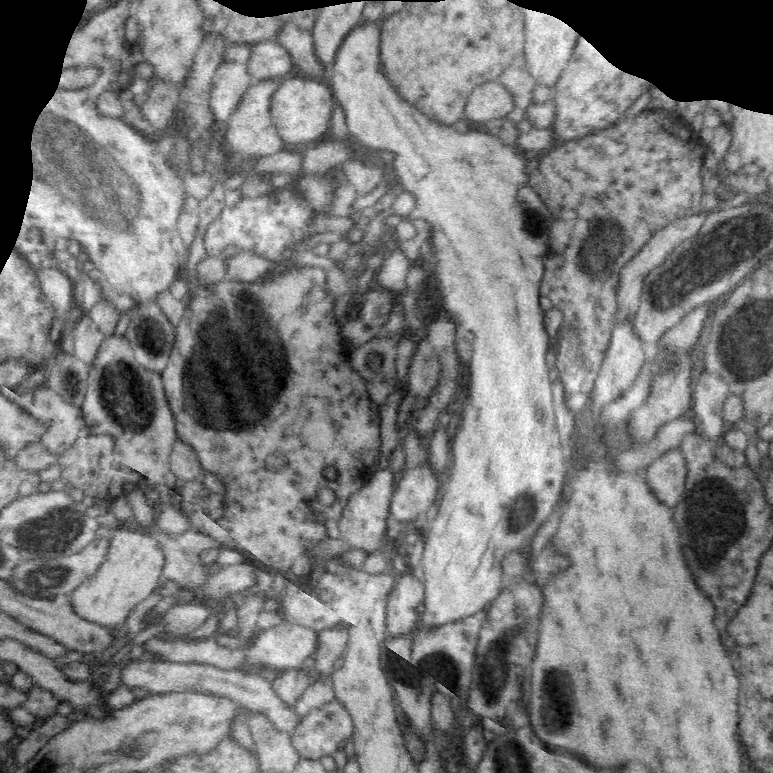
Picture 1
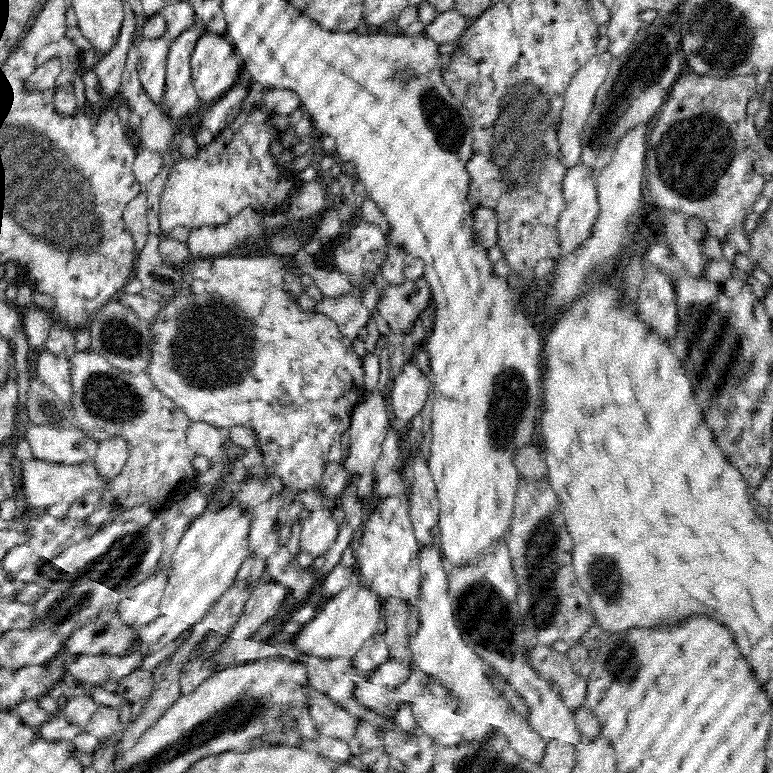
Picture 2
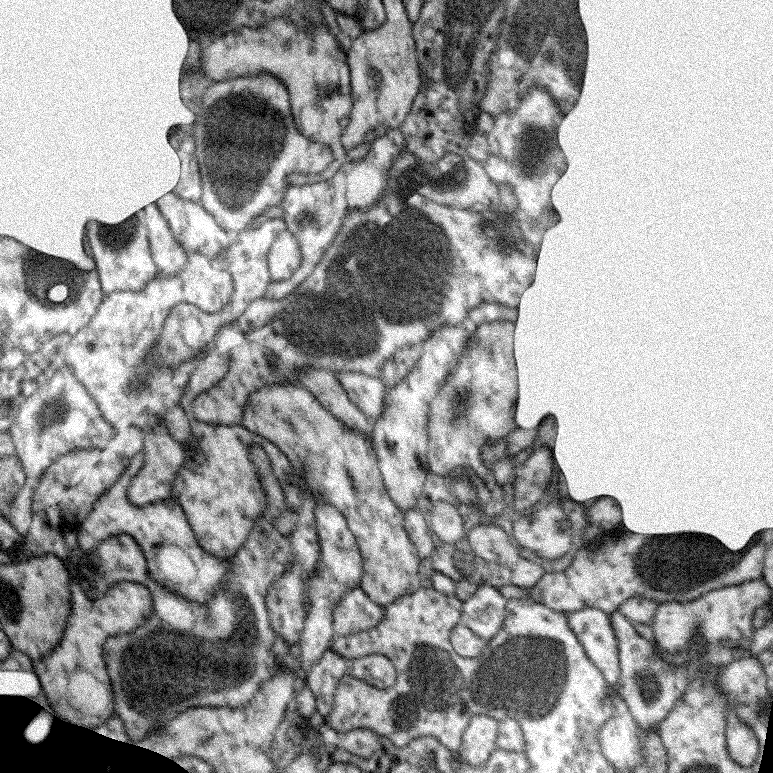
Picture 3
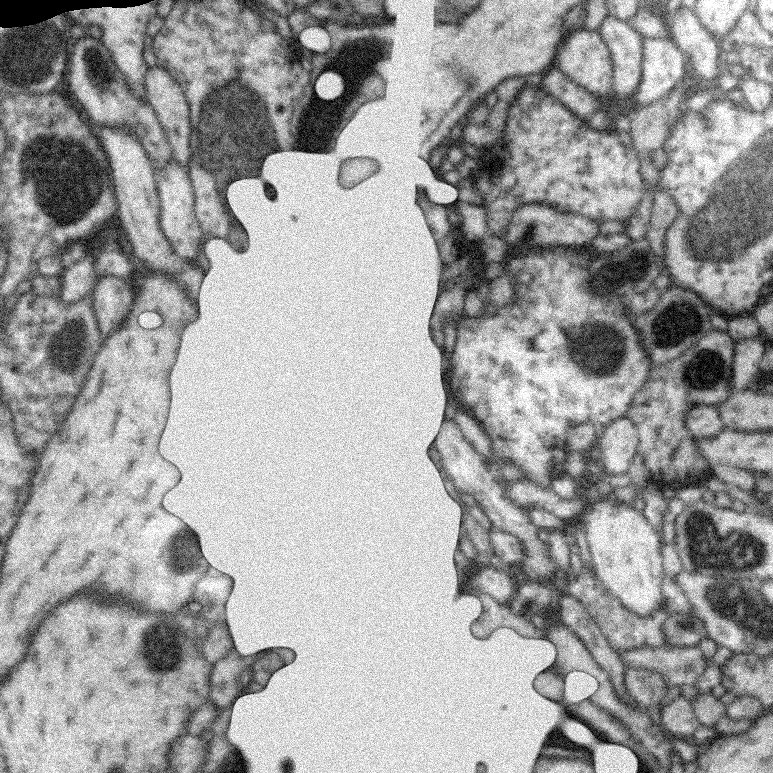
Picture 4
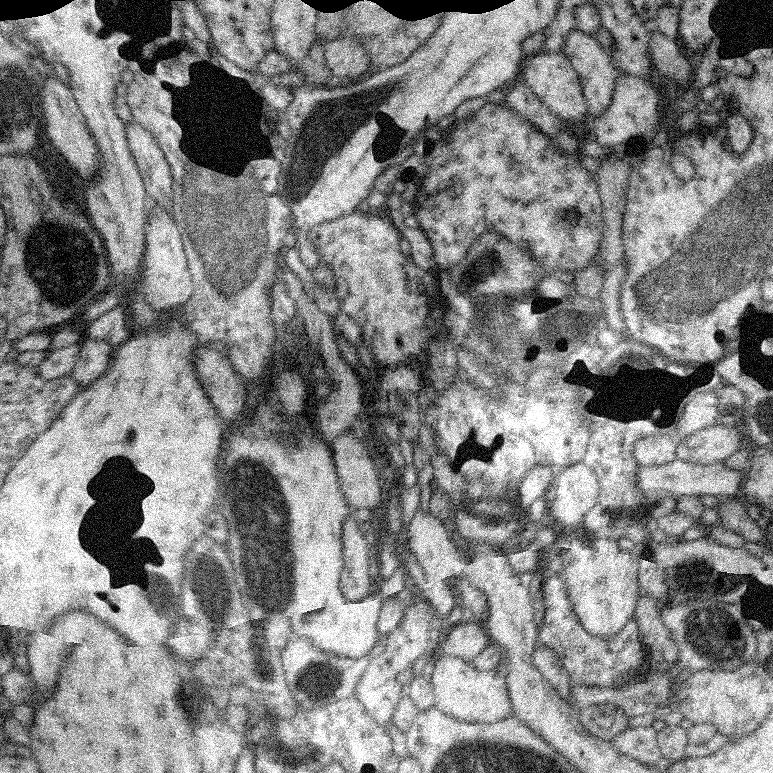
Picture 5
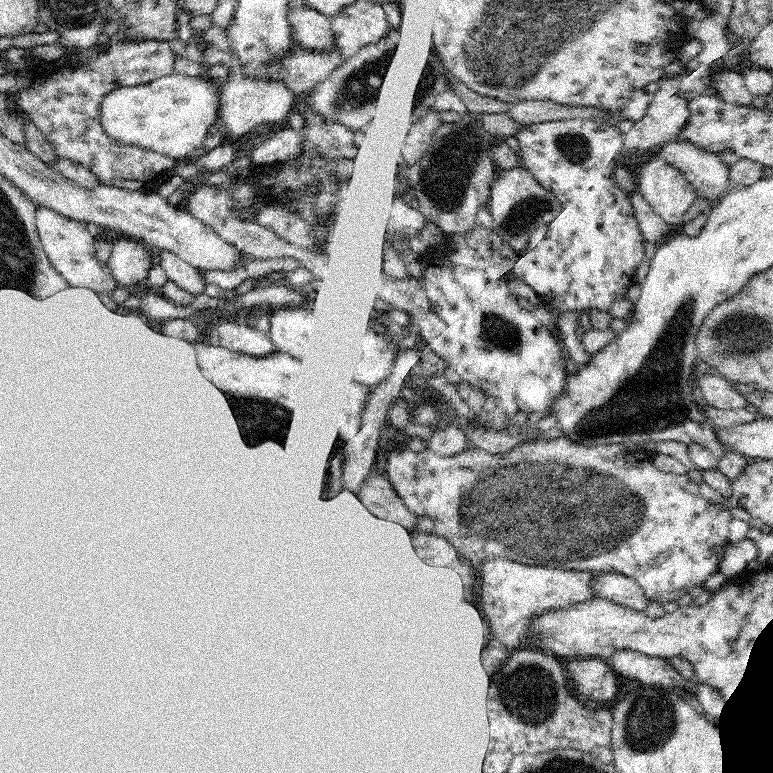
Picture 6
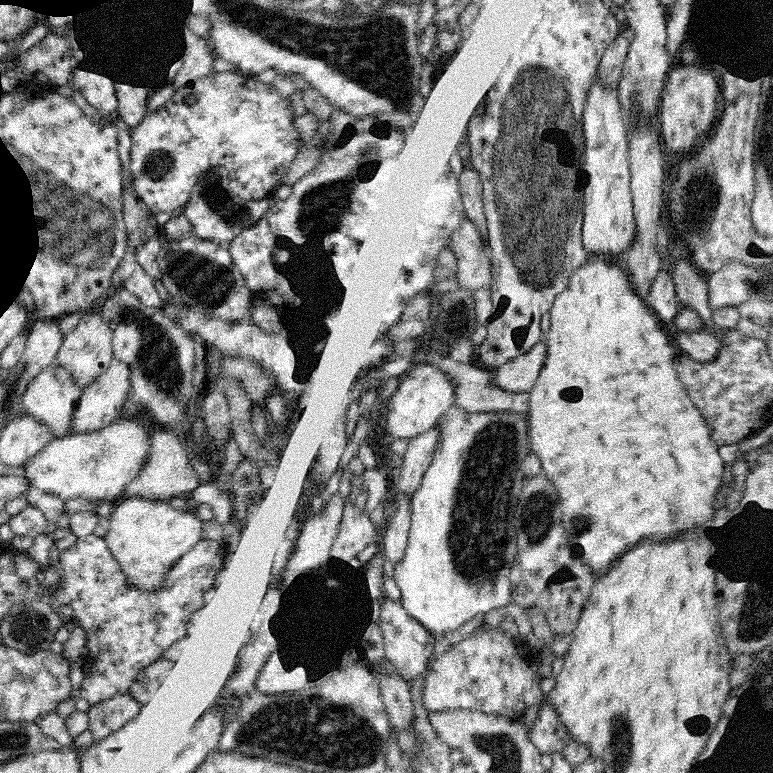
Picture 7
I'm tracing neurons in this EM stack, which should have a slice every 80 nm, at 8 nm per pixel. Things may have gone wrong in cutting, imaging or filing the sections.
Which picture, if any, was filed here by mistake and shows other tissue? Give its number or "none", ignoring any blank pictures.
3

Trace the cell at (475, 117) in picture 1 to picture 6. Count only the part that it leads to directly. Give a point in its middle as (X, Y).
(718, 392)

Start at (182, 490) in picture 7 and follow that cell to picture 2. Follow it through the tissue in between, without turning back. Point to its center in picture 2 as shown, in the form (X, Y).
(206, 440)

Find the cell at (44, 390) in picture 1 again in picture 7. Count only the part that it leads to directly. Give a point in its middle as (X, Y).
(18, 441)

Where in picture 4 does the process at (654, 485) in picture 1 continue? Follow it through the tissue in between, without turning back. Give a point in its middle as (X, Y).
(112, 298)

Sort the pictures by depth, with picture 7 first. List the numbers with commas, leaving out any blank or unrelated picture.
7, 6, 5, 4, 2, 1

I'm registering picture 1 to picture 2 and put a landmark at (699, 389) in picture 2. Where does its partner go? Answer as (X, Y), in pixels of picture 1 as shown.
(690, 533)

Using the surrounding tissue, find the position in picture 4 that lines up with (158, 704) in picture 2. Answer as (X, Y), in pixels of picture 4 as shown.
(624, 707)

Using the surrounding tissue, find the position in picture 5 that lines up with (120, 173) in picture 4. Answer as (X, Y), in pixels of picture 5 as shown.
(116, 252)

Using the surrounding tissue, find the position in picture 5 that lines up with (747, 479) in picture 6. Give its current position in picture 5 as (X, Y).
(248, 49)

